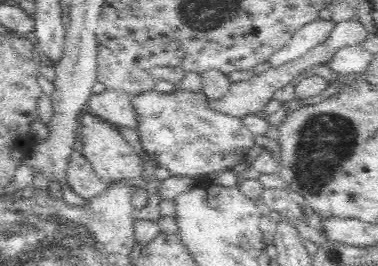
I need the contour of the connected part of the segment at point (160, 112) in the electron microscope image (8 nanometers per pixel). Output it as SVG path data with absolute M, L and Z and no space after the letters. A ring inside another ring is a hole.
M149 89L132 96L130 103L136 115L135 130L140 137L142 151L150 161L156 161L158 168L165 168L174 176L190 176L195 179L204 175L212 177L213 172L226 172L243 162L248 151L256 145L253 134L244 126L243 118L216 110L212 100L202 91L176 89L174 92L158 92Z

